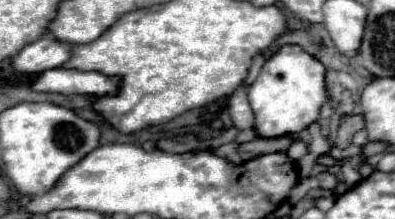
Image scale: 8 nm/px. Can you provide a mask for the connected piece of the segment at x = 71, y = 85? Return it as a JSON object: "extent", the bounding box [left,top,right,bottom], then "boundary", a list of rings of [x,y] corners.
{"extent":[32,68,120,96],"boundary":[[[54,68],[34,76],[32,88],[38,92],[58,92],[58,94],[90,94],[104,96],[118,92],[120,78],[104,76],[98,72],[78,72],[66,68]]]}

